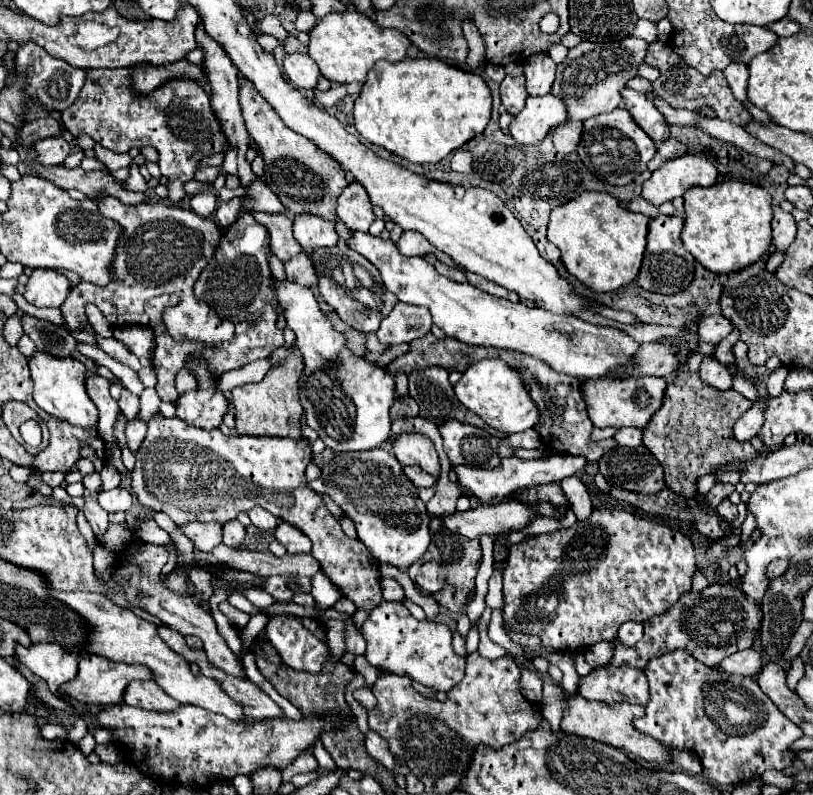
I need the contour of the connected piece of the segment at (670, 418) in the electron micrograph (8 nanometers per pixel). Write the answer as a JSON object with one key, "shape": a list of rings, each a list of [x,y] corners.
{"shape":[[[681,368],[667,384],[665,400],[657,416],[653,416],[653,420],[649,420],[649,428],[643,430],[643,444],[663,466],[667,488],[685,498],[693,498],[697,492],[695,480],[699,476],[715,472],[715,468],[727,462],[753,458],[755,448],[745,448],[731,436],[733,422],[751,406],[753,402],[739,392],[709,388],[709,384],[705,384],[697,372]]]}

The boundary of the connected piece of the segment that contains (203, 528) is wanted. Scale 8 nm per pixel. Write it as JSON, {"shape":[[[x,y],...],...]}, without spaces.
{"shape":[[[189,522],[179,526],[179,530],[201,552],[211,552],[211,548],[221,542],[221,524],[217,522]]]}

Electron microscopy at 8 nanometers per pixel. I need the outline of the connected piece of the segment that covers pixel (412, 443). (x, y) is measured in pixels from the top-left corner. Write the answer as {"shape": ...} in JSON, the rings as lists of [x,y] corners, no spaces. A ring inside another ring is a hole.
{"shape":[[[401,434],[393,440],[393,454],[403,466],[419,466],[439,478],[441,464],[431,440],[423,434]]]}

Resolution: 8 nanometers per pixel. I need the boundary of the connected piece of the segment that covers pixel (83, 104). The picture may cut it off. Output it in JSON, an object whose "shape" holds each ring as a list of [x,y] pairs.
{"shape":[[[119,68],[119,70],[87,70],[85,86],[75,100],[75,104],[61,114],[63,124],[73,136],[87,134],[93,140],[97,140],[101,146],[109,148],[111,152],[129,152],[131,148],[141,146],[155,146],[159,150],[159,168],[163,176],[169,178],[169,200],[177,204],[181,198],[185,198],[183,184],[193,178],[195,168],[199,160],[207,154],[223,152],[227,148],[227,140],[217,124],[217,118],[209,104],[207,90],[189,78],[171,78],[163,86],[155,88],[149,94],[139,94],[131,90],[131,70]]]}

